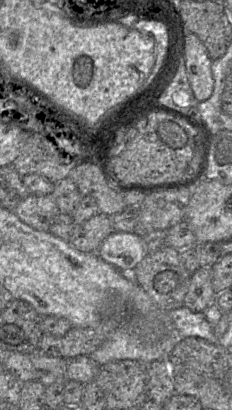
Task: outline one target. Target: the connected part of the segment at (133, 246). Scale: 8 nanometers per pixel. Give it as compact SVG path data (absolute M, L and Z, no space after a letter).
M113 231L101 244L98 255L123 272L132 272L148 254L142 237Z

